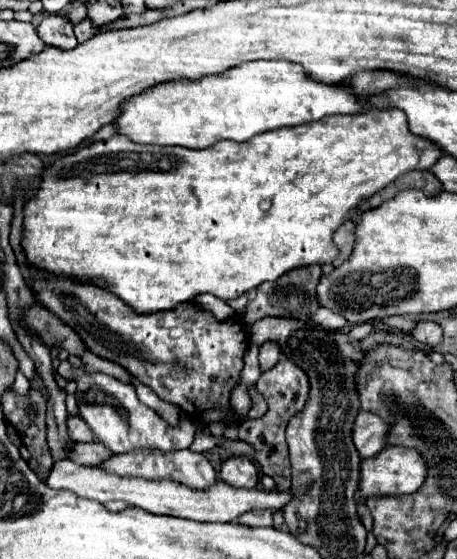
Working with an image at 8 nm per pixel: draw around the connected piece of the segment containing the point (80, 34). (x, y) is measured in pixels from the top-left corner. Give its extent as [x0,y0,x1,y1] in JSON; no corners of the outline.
[75,18,99,42]

